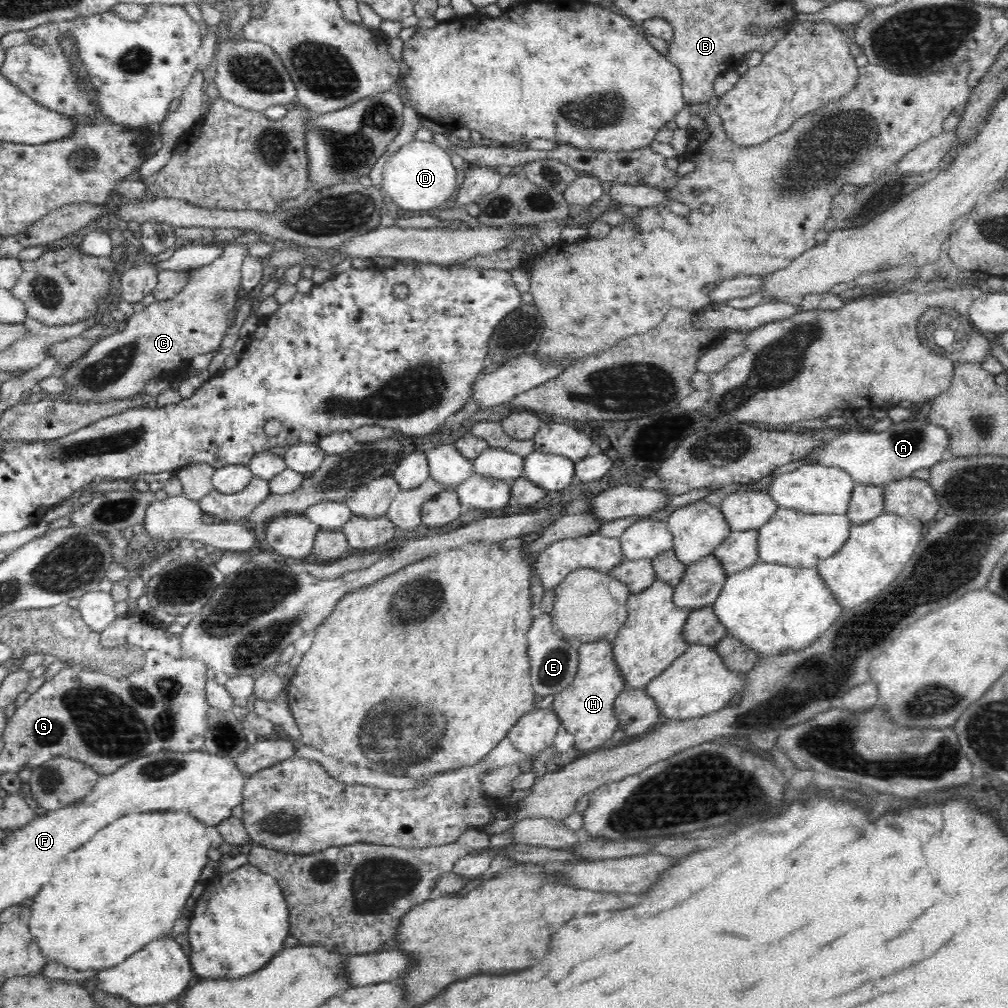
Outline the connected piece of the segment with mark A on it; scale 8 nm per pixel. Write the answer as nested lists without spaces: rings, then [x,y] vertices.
[[[916,418],[893,423],[885,432],[874,433],[868,430],[864,432],[848,432],[834,436],[832,442],[828,444],[826,451],[816,451],[814,454],[806,455],[802,459],[811,460],[812,464],[820,464],[826,467],[842,468],[848,472],[859,484],[872,484],[886,486],[890,482],[908,478],[912,473],[920,469],[930,469],[943,461],[951,448],[951,432],[940,425],[932,425],[926,418]]]

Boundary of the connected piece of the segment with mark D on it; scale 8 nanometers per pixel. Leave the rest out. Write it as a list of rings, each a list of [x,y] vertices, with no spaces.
[[[414,139],[389,154],[383,166],[381,186],[397,205],[410,211],[433,212],[456,190],[456,168],[450,161],[452,155],[433,142]]]

